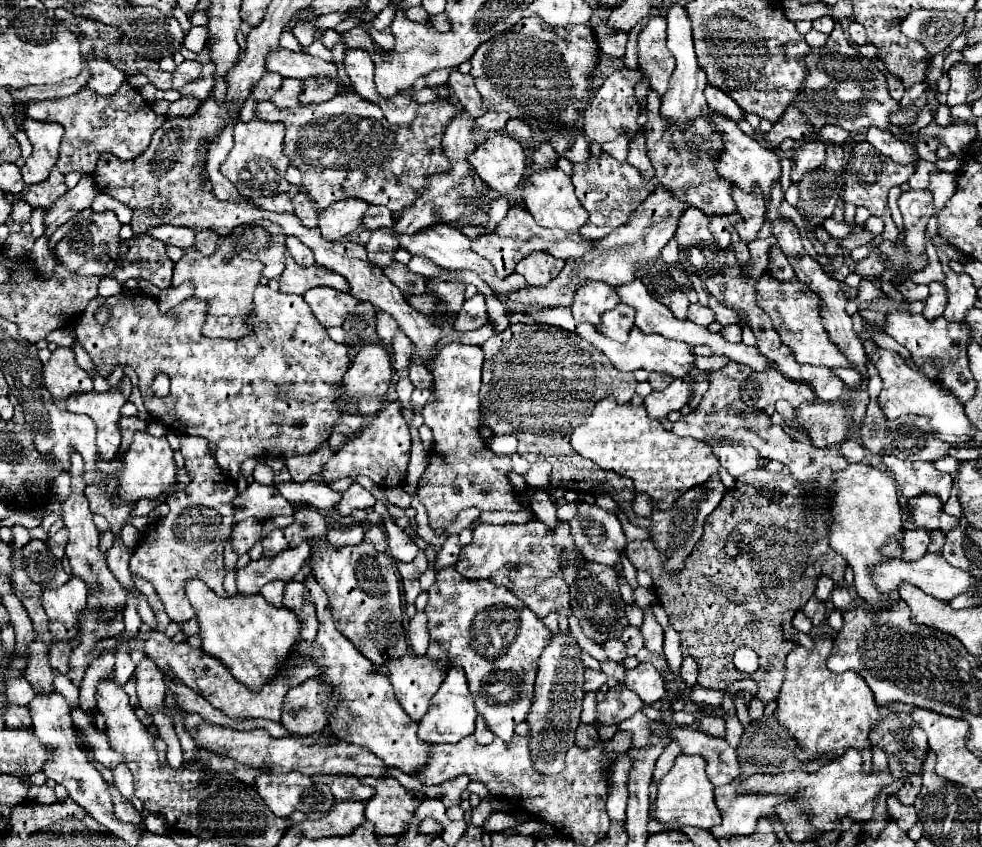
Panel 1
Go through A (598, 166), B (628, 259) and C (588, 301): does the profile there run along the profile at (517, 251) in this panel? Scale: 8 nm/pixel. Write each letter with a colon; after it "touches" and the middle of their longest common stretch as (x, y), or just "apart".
A: touches (585, 238)
B: touches (582, 254)
C: apart

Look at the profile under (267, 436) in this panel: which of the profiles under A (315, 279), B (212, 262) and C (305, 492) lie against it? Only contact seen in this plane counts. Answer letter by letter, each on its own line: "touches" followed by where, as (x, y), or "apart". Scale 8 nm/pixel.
A: touches (290, 293)
B: touches (244, 318)
C: apart

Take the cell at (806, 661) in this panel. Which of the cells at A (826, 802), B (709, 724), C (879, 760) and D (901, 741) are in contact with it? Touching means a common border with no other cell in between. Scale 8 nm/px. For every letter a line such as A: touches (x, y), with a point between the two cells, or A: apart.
A: touches (861, 758)
B: apart
C: touches (871, 757)
D: touches (870, 730)

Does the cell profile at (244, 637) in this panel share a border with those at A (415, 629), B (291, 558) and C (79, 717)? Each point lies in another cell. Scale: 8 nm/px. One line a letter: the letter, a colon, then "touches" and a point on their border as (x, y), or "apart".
A: apart
B: touches (248, 593)
C: apart

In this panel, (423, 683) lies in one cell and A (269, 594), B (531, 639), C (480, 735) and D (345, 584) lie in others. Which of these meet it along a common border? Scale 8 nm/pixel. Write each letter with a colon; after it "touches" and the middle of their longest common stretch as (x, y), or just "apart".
A: apart
B: touches (436, 660)
C: apart
D: touches (397, 657)

